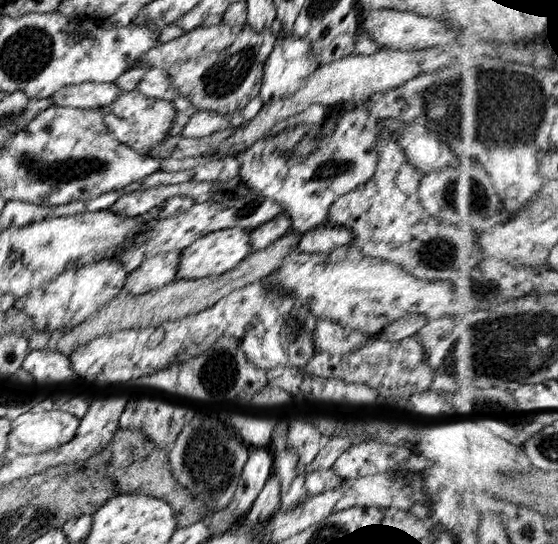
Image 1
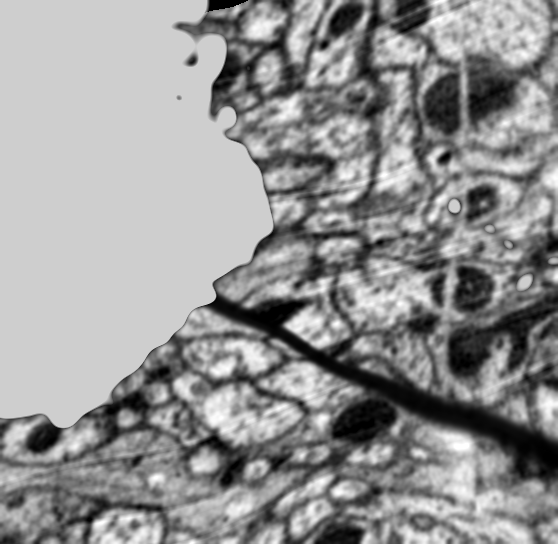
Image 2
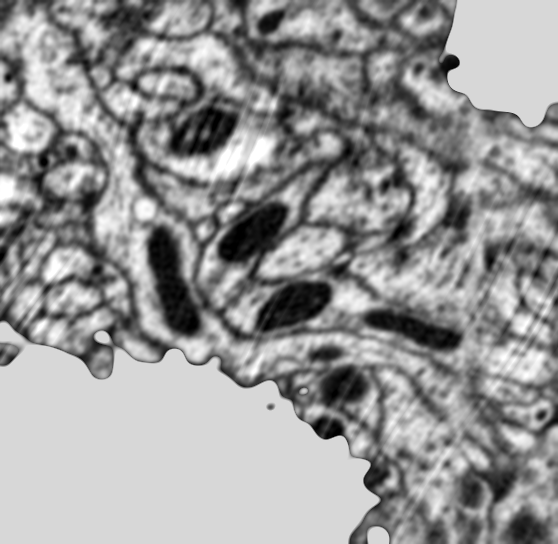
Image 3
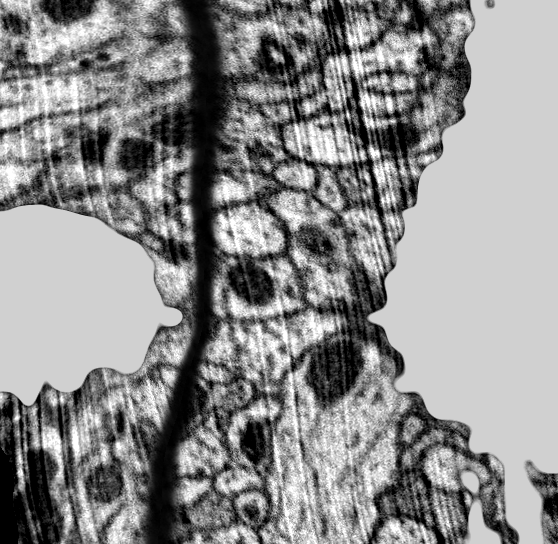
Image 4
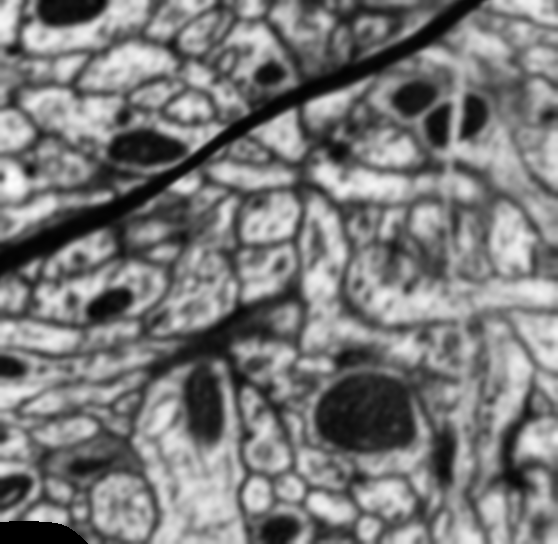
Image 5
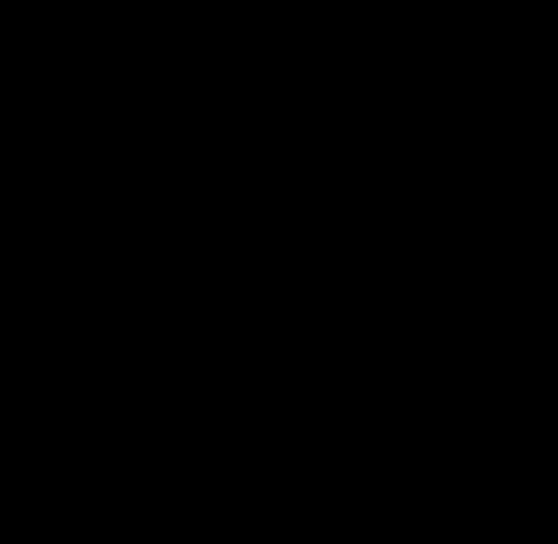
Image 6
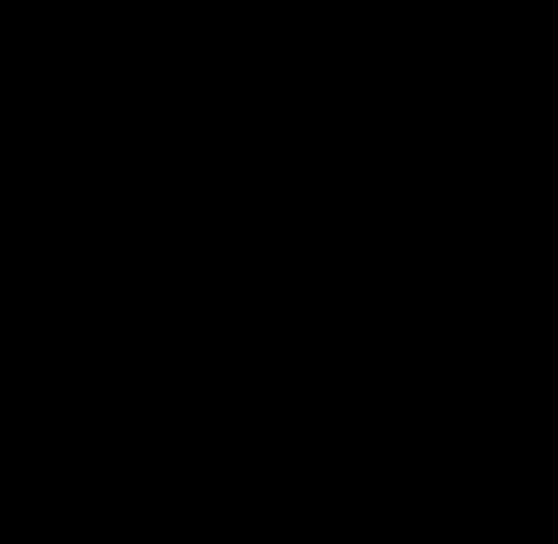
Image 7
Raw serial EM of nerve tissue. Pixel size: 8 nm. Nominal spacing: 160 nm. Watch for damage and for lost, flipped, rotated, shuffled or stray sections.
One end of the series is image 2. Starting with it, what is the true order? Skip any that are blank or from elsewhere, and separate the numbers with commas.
2, 1, 5, 4, 3

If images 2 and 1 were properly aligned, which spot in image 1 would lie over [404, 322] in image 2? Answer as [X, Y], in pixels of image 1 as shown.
[402, 327]

